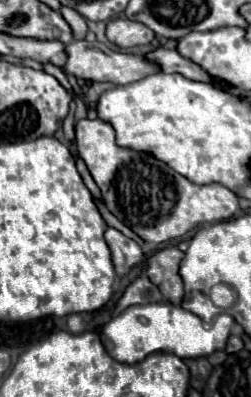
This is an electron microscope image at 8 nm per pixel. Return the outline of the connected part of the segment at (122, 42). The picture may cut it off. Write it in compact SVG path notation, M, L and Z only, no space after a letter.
M113 18L107 22L107 40L117 44L119 48L133 48L141 44L149 44L155 34L141 22L129 18Z

